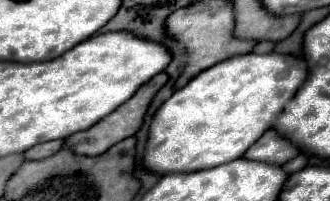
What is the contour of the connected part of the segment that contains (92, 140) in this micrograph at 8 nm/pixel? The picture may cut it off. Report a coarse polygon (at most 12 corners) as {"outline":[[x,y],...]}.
{"outline":[[155,75],[121,109],[67,137],[79,155],[101,155],[135,135],[169,81]]}

